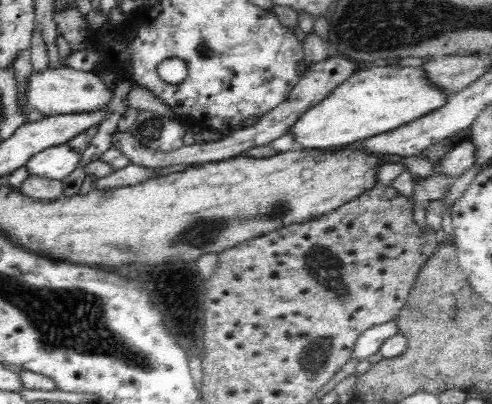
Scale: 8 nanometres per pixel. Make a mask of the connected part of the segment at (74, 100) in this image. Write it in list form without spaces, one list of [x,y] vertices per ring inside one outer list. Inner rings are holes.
[[[47,67],[43,71],[31,71],[25,83],[25,104],[27,109],[35,110],[43,117],[73,113],[87,113],[103,107],[112,100],[112,90],[107,88],[96,71],[86,72],[61,67]]]

